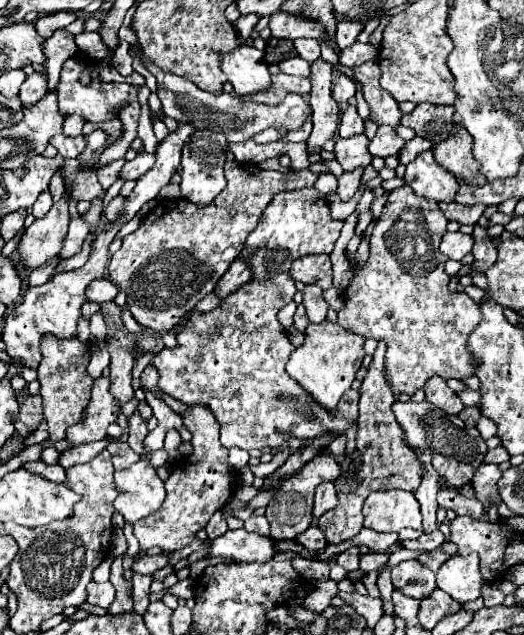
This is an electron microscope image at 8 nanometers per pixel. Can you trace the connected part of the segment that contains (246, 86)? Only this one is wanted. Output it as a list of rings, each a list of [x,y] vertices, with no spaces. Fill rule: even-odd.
[[[243,44],[227,54],[221,54],[221,70],[239,96],[267,90],[271,84],[271,74],[263,60],[263,52],[255,46]]]

